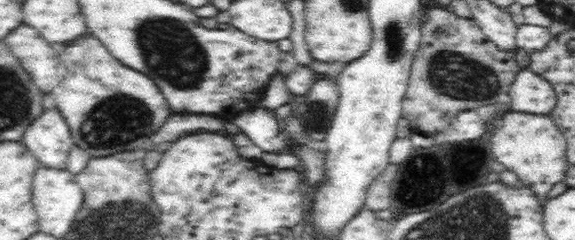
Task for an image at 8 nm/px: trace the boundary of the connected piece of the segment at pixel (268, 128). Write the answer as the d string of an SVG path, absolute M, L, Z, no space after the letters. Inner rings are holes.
M262 106L250 109L232 121L264 153L280 153L286 146L286 138L280 134L280 122L271 109Z

